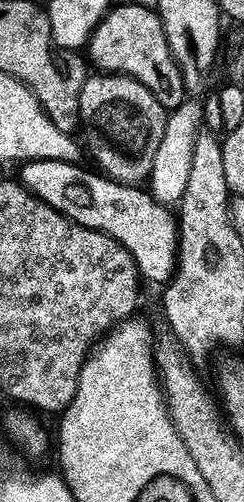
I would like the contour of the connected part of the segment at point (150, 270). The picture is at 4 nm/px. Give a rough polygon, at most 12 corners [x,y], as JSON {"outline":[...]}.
{"outline":[[64,160],[17,179],[129,250],[144,281],[175,275],[179,231],[150,191]]}

